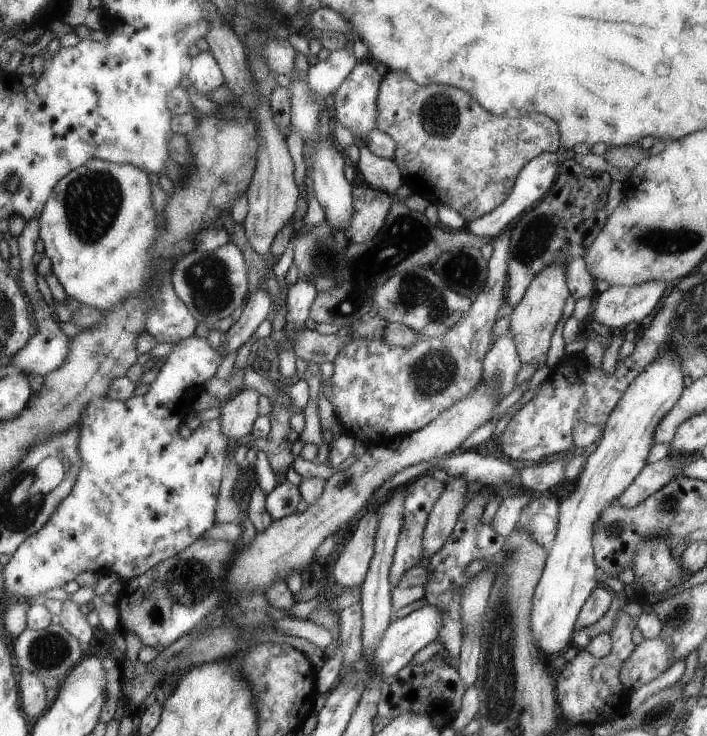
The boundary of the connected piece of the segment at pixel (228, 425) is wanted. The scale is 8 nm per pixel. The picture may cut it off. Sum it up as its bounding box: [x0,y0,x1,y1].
[218,388,258,440]

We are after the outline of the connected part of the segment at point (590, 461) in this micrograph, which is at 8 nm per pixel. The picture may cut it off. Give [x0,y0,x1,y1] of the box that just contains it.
[530,353,683,660]

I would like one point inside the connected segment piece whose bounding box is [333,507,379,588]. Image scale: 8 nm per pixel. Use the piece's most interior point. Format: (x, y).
(351, 565)

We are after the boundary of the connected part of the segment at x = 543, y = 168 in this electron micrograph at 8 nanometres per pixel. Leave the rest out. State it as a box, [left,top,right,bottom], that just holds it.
[465,152,557,240]

